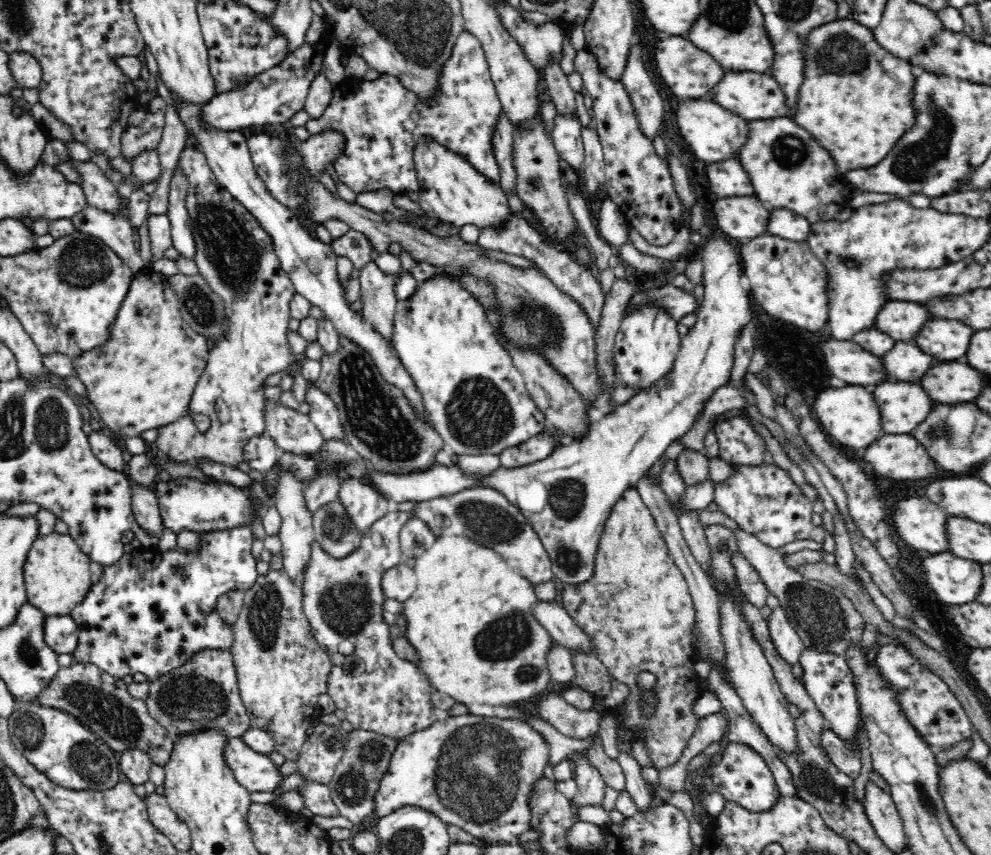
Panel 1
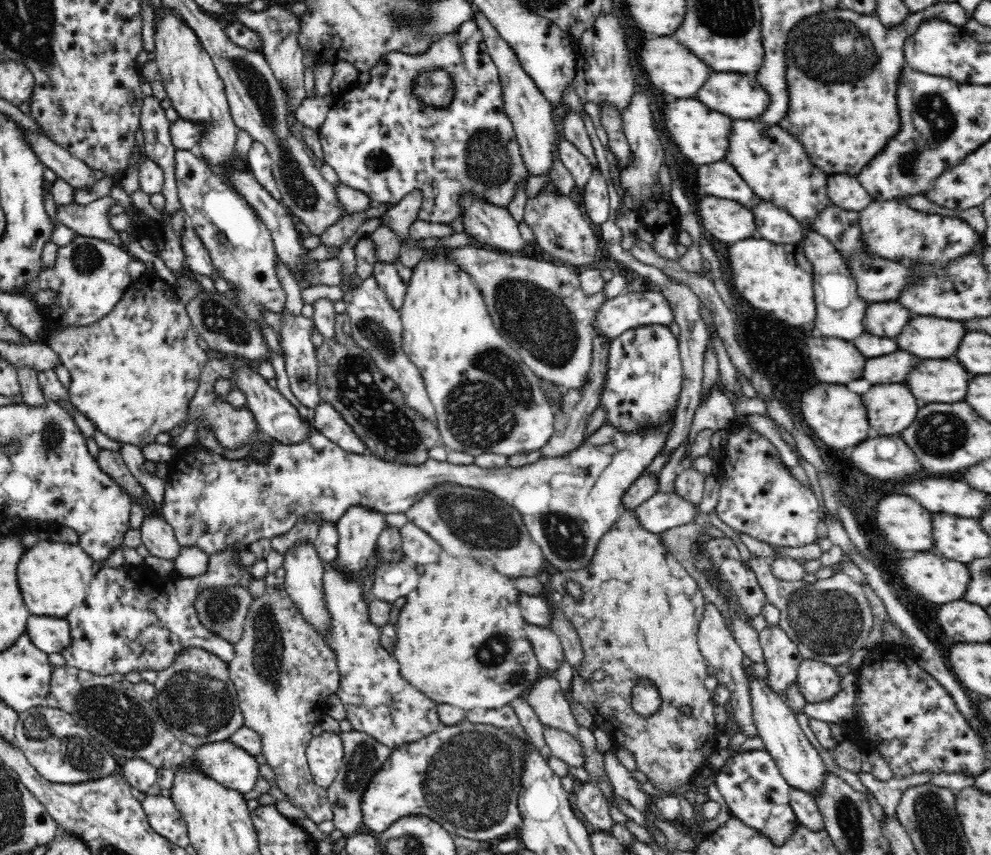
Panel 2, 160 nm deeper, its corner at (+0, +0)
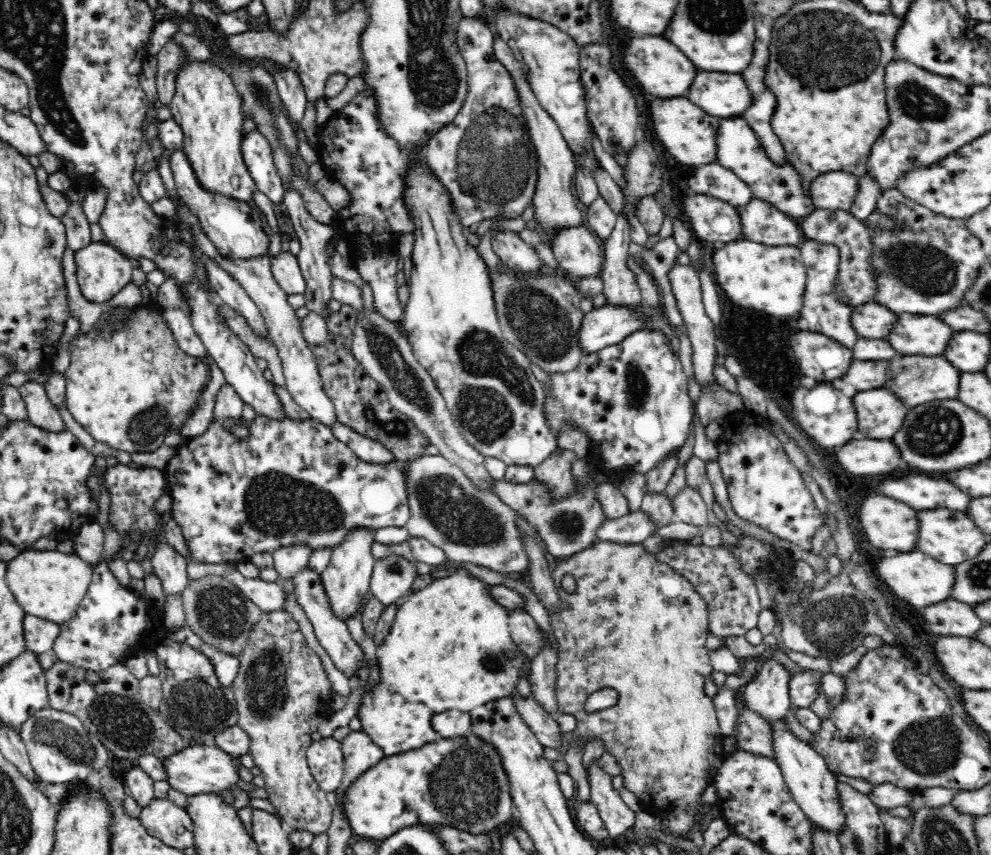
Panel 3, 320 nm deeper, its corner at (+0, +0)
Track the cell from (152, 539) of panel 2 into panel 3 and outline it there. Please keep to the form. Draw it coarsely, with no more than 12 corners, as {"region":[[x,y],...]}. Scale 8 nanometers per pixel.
{"region":[[168,543],[152,554],[166,597],[180,597],[189,581],[186,559]]}

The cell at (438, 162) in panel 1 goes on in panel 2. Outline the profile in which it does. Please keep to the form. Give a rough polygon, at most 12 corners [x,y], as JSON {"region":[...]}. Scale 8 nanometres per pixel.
{"region":[[464,197],[466,233],[492,250],[527,256],[508,208]]}

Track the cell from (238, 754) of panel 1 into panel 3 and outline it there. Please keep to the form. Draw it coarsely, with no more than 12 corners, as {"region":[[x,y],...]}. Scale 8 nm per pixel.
{"region":[[193,744],[162,759],[170,788],[188,797],[238,788],[236,760]]}

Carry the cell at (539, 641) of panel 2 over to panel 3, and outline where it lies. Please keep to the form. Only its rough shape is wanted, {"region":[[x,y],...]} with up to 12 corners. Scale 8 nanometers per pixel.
{"region":[[522,608],[508,609],[508,631],[525,657],[533,658],[544,635]]}

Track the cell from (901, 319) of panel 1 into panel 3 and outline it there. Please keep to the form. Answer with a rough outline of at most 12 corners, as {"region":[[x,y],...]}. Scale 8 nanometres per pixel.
{"region":[[874,301],[853,307],[859,338],[887,339],[894,312]]}

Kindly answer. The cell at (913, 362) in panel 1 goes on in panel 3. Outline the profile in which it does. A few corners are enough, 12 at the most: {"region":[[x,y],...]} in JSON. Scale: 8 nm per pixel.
{"region":[[852,358],[840,378],[857,392],[886,385],[886,361]]}

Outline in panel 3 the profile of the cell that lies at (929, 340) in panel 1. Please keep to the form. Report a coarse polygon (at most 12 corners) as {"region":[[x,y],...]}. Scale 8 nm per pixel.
{"region":[[902,314],[886,340],[902,355],[940,356],[952,330]]}

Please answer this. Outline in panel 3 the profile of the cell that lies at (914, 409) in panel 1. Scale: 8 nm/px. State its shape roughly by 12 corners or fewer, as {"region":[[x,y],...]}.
{"region":[[884,387],[852,400],[866,438],[892,438],[910,409]]}

